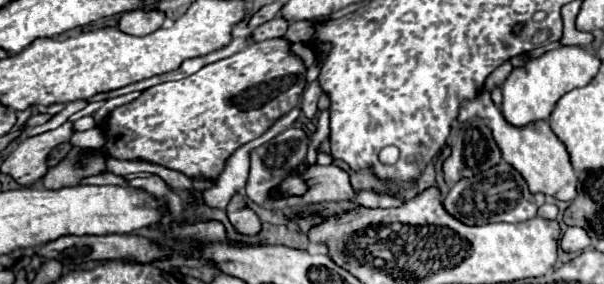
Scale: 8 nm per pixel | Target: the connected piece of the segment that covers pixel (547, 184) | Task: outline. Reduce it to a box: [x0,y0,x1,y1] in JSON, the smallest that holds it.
[465,90,577,202]

